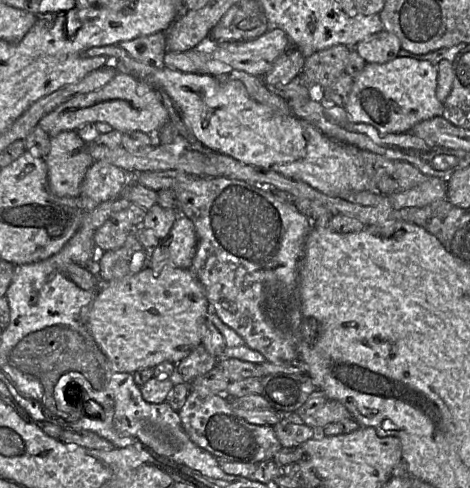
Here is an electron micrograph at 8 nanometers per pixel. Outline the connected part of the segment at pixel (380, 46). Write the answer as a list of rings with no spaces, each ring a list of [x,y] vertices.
[[[386,30],[372,35],[355,46],[356,52],[368,64],[384,64],[396,57],[402,49],[399,38]]]

